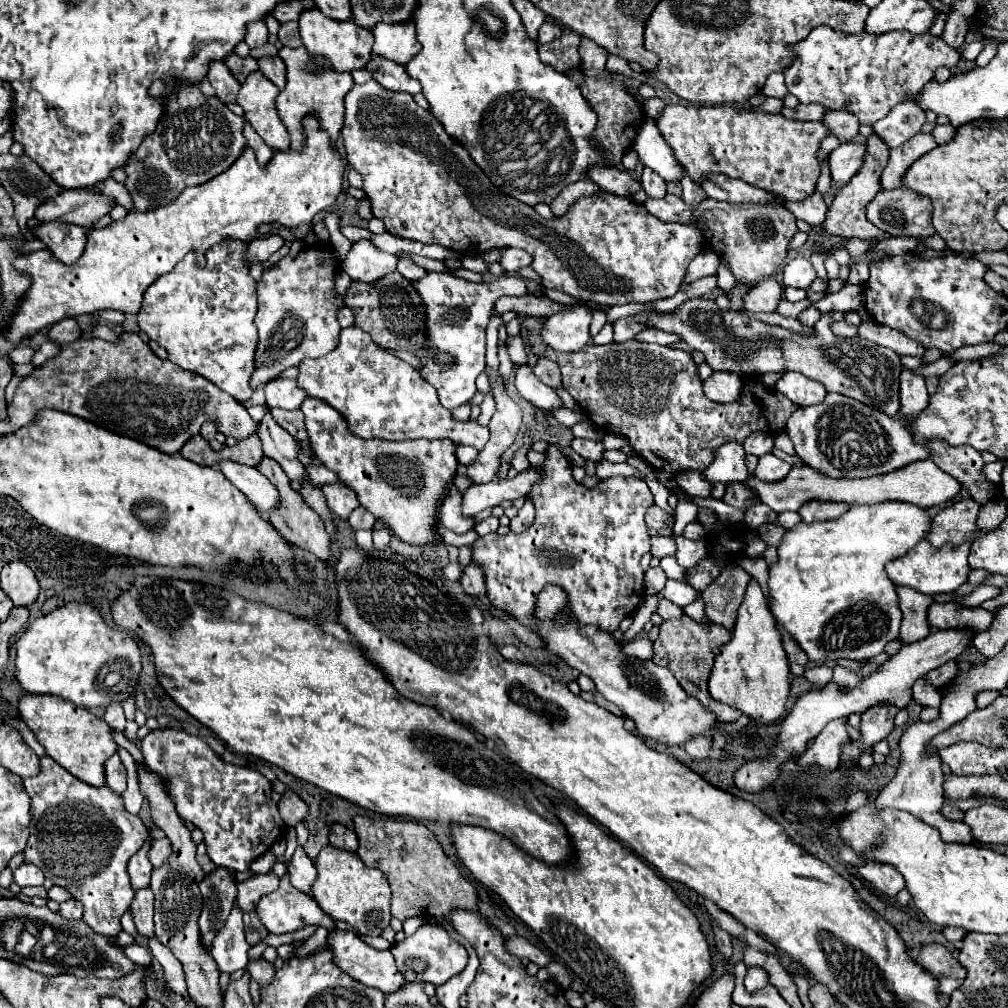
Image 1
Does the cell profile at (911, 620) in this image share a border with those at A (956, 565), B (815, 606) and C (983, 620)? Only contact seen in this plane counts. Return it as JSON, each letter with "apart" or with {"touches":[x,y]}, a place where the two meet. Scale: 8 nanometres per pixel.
{"A":{"touches":[916,590]},"B":{"touches":[900,609]},"C":{"touches":[926,614]}}

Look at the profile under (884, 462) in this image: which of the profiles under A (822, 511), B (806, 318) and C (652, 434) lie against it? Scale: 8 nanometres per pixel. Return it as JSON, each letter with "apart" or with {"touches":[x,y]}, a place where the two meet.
{"A":"apart","B":"apart","C":{"touches":[789,417]}}

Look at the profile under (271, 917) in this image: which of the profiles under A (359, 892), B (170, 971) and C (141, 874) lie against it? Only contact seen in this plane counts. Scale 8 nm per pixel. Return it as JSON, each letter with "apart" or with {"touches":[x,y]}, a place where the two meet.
{"A":{"touches":[321,908]},"B":"apart","C":"apart"}

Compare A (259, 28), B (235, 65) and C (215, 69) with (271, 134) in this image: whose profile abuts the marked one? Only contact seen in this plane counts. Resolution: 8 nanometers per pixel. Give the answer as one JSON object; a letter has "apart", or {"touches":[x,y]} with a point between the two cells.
{"A":"apart","B":{"touches":[249,75]},"C":{"touches":[238,92]}}

